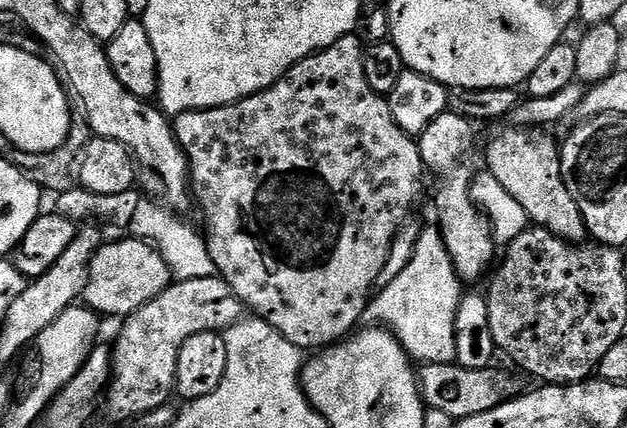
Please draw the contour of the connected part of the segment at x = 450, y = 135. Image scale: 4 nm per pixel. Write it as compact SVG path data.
M447 111L434 118L434 122L430 122L430 126L426 126L418 138L425 169L431 175L433 172L441 176L440 189L436 192L436 208L440 211L438 227L446 242L446 250L454 262L454 270L464 282L478 279L484 271L487 273L498 256L492 222L478 211L470 191L470 172L468 176L468 164L464 159L472 148L472 128L473 121Z

